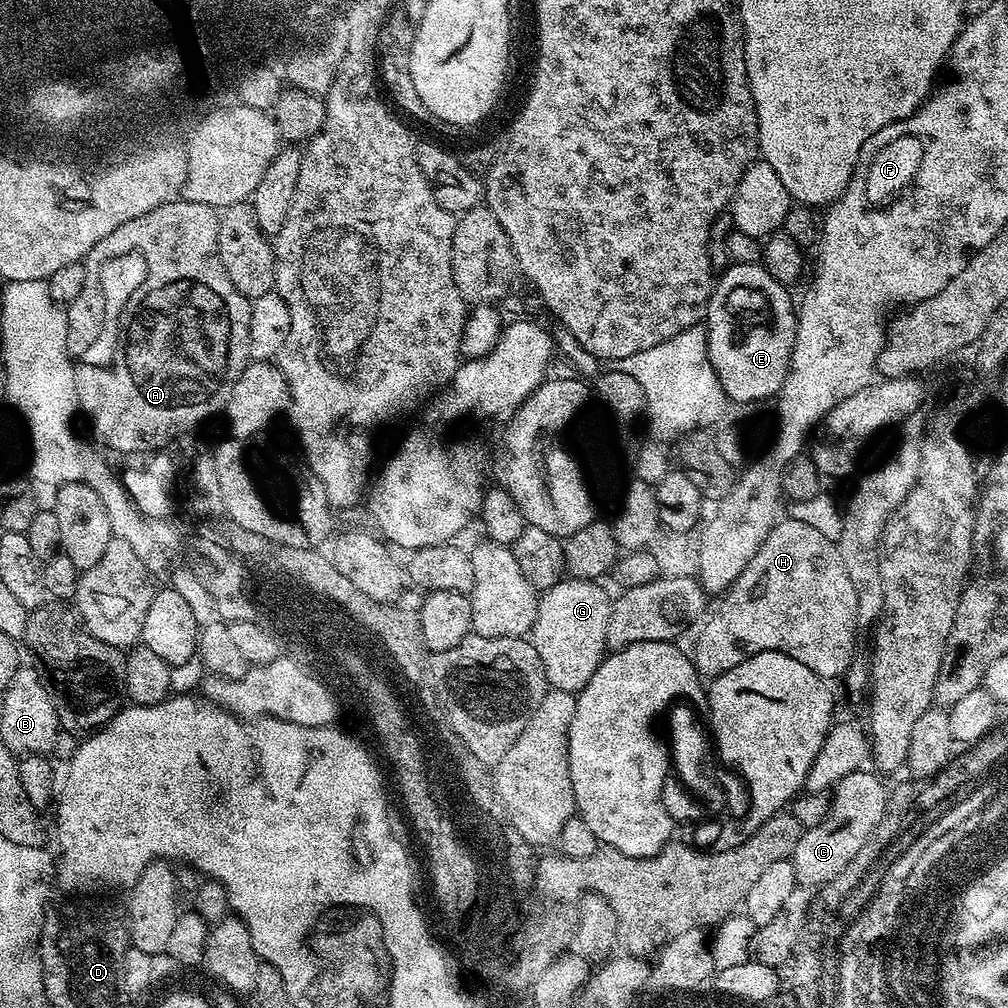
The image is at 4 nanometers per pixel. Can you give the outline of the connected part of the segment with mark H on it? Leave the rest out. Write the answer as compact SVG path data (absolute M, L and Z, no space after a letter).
M791 518L777 522L770 534L766 534L766 542L758 546L758 554L750 558L746 570L742 570L740 577L719 600L716 613L705 622L696 640L694 663L701 677L718 677L738 666L738 662L746 662L746 658L756 652L790 654L790 658L798 658L802 666L810 666L814 674L825 678L843 677L853 667L856 624L860 620L858 594L854 590L854 582L850 582L850 574L846 574L839 547L814 530L813 526Z

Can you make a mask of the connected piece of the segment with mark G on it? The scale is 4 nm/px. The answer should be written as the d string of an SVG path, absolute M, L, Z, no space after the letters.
M562 578L539 593L530 639L538 650L538 658L542 658L544 673L553 688L579 694L606 655L606 628L613 597L608 596L602 585L594 580Z

